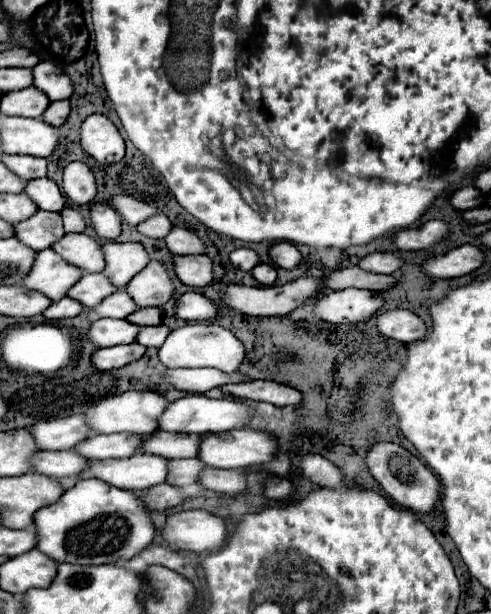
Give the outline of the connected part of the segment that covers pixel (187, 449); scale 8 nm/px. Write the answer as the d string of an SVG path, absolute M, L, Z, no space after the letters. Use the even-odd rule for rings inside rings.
M156 430L142 442L140 452L162 456L168 460L170 458L195 458L198 454L198 446L200 446L200 438L194 434L188 436L188 434Z

